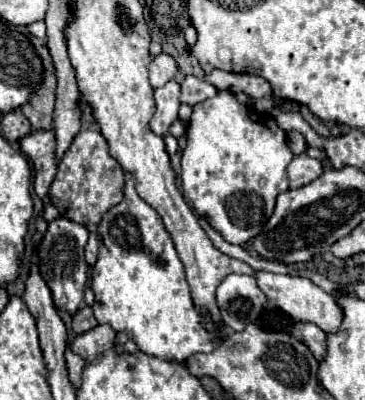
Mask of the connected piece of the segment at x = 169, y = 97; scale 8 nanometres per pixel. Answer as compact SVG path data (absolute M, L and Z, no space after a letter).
M171 79L163 87L155 89L155 105L157 105L157 111L151 117L151 129L157 135L167 135L167 129L171 127L171 123L177 121L177 111L181 105L177 79Z

